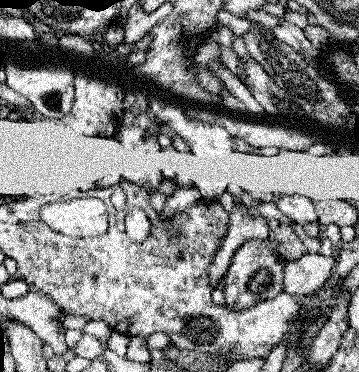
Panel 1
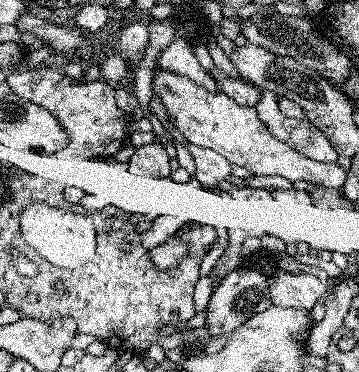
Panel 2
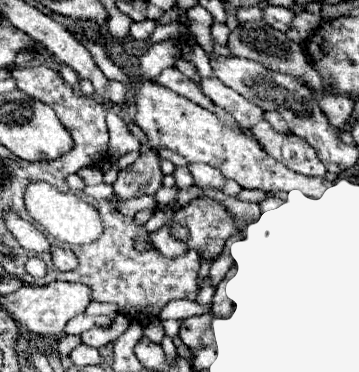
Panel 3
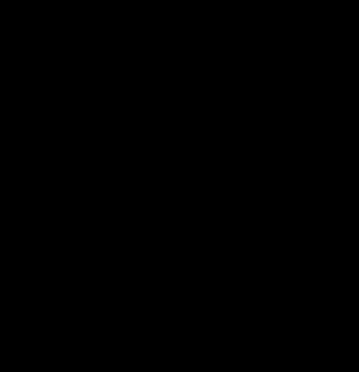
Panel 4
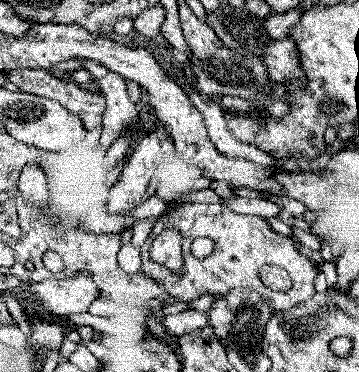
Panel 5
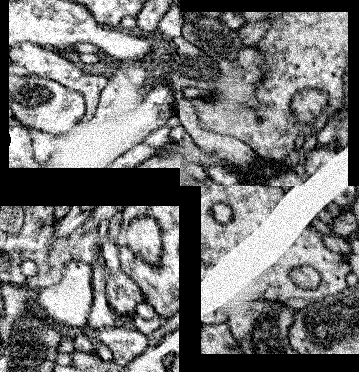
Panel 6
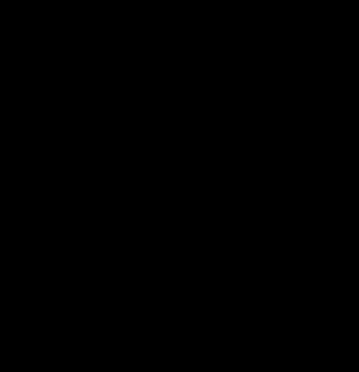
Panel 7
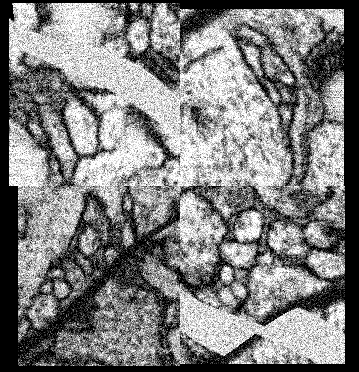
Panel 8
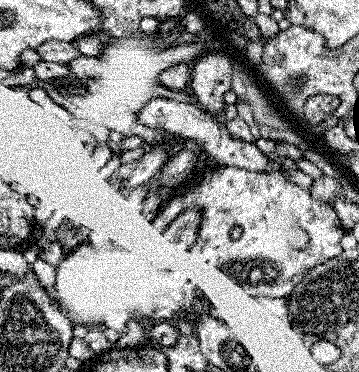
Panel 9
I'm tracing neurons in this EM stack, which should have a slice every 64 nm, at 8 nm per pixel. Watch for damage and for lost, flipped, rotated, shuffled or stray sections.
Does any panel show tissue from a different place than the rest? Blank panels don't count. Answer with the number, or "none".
8

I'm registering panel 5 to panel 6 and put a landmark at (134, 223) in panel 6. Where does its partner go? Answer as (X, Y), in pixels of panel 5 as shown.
(156, 241)

